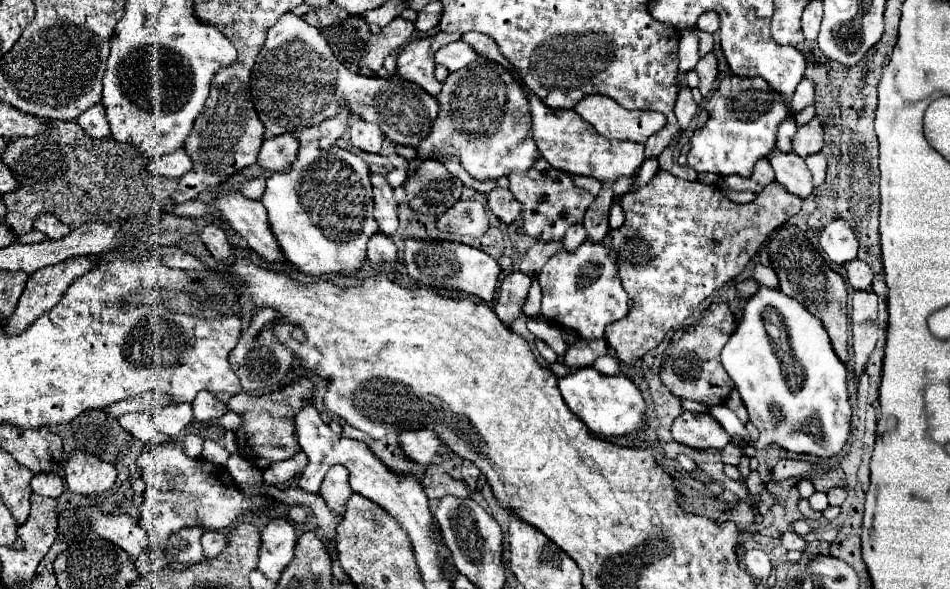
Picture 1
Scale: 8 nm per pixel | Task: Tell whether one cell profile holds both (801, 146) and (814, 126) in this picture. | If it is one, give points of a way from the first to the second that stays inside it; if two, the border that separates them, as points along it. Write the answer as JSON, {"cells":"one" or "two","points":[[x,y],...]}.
{"cells":"one","points":[[807,136]]}

